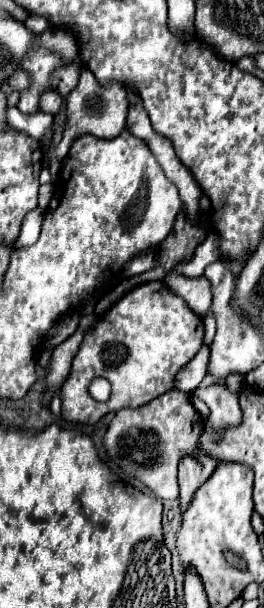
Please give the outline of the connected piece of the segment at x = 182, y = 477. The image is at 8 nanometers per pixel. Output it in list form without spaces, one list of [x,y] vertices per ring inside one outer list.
[[[200,446],[196,450],[196,454],[188,454],[184,456],[184,460],[180,460],[180,472],[178,472],[178,482],[180,482],[180,506],[182,510],[190,504],[196,488],[200,488],[214,472],[216,468],[216,458],[212,458],[210,454],[206,454]]]

